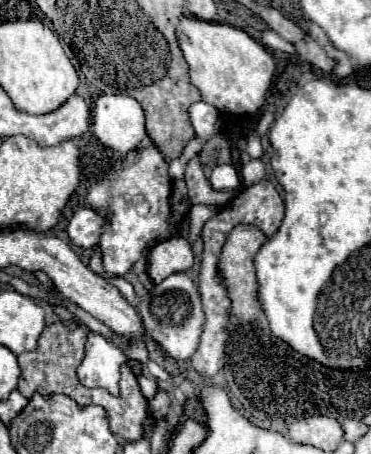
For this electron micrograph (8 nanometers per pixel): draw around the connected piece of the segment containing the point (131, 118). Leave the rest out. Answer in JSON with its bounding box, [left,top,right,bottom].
[93,94,145,156]

